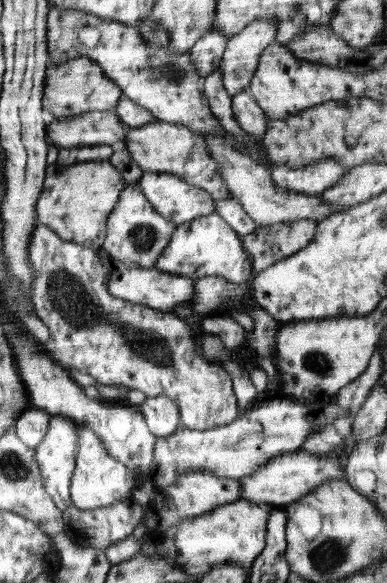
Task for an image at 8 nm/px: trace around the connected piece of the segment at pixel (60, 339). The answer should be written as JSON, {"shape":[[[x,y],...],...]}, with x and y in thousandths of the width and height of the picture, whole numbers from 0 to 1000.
{"shape":[[[111,384],[101,386],[101,389],[88,389],[88,400],[83,400],[72,429],[78,431],[78,434],[72,434],[72,446],[88,461],[78,516],[83,518],[83,527],[88,527],[88,537],[96,537],[96,542],[119,556],[121,564],[129,566],[129,580],[111,588],[114,593],[103,597],[119,605],[121,612],[129,612],[132,619],[142,619],[145,626],[160,626],[163,633],[199,635],[209,642],[225,642],[258,660],[292,660],[310,671],[320,671],[323,667],[359,671],[377,683],[408,679],[432,681],[432,684],[457,695],[465,729],[473,734],[527,739],[530,736],[545,736],[556,731],[587,729],[607,719],[607,714],[612,714],[618,707],[612,703],[612,684],[602,676],[597,647],[592,647],[592,640],[576,636],[571,624],[535,619],[522,611],[514,611],[514,605],[509,605],[509,602],[514,602],[514,592],[504,587],[504,580],[499,580],[494,573],[494,561],[478,547],[468,547],[432,533],[390,530],[372,523],[346,521],[292,509],[276,499],[276,463],[266,458],[266,453],[258,449],[258,441],[248,436],[251,427],[240,427],[235,422],[204,420],[194,415],[163,413],[137,395],[129,395]]]}

